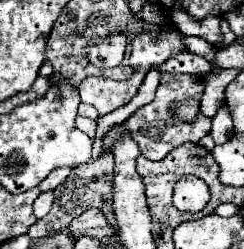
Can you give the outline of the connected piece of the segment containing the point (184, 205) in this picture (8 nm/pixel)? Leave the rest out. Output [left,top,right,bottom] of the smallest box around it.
[172,175,208,212]

